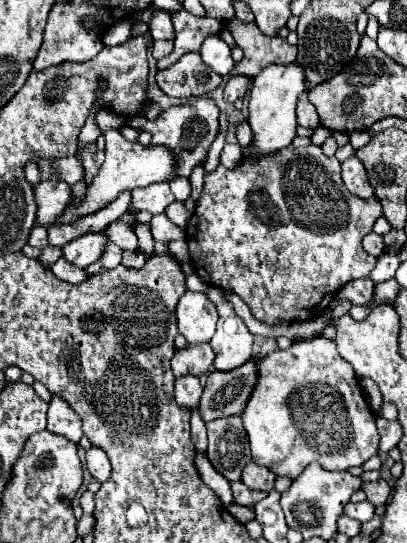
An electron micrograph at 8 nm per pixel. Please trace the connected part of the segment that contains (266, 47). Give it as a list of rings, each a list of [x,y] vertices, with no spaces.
[[[234,17],[224,22],[233,36],[237,46],[245,52],[243,62],[235,68],[243,76],[257,76],[269,64],[291,64],[295,62],[297,48],[291,46],[285,38],[279,36],[265,36],[255,22],[241,22]]]

